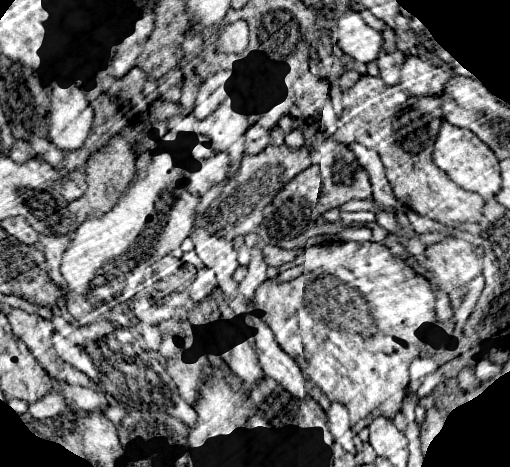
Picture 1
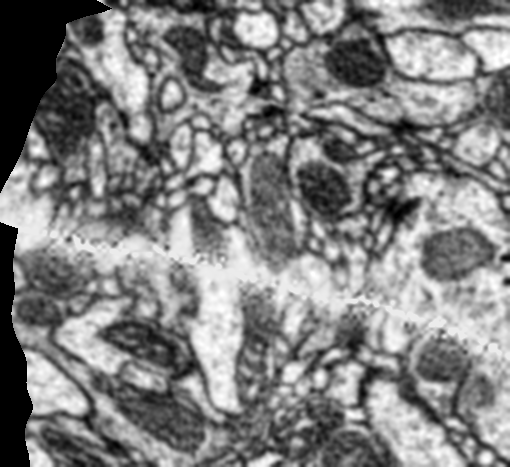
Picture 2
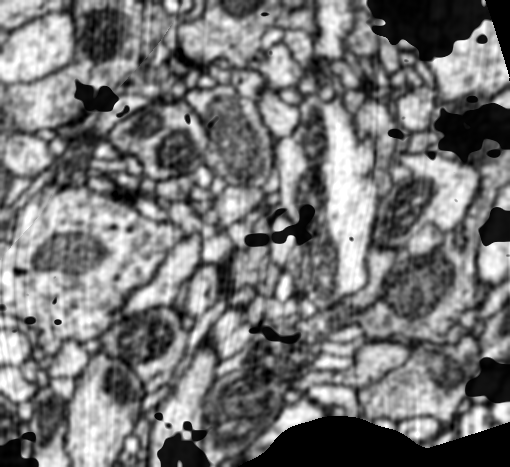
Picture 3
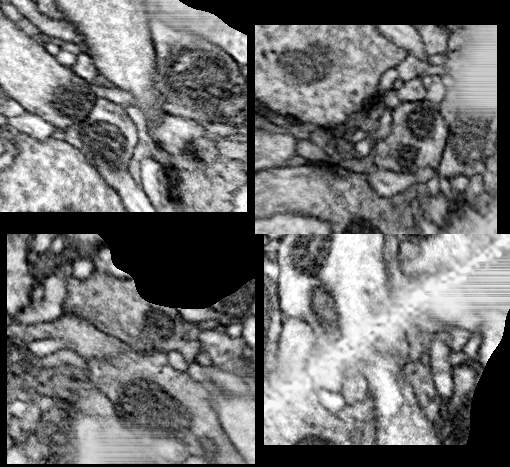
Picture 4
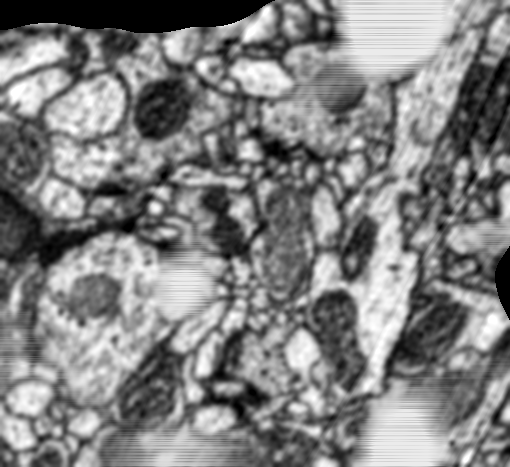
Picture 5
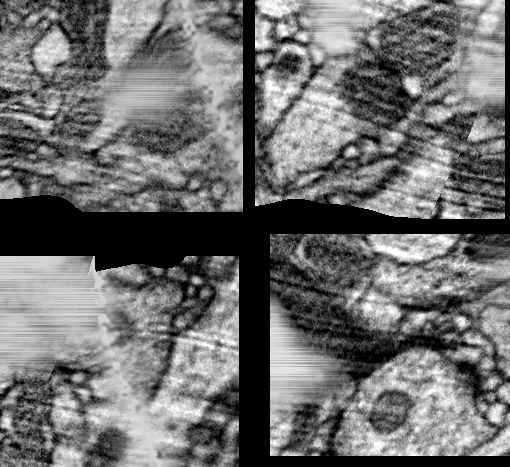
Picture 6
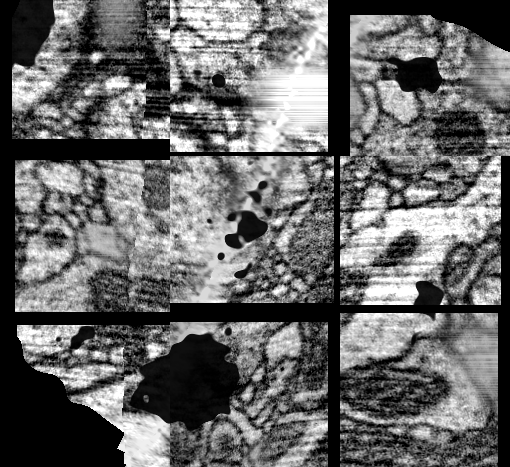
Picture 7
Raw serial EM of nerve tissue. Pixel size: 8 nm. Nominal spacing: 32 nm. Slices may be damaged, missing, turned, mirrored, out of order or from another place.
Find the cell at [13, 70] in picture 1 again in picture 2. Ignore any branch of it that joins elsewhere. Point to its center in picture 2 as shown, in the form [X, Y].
[61, 274]

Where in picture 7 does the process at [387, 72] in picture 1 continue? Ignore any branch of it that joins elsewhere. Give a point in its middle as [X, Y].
[365, 69]

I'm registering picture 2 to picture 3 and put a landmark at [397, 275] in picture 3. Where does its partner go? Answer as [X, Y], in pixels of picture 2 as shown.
[186, 406]

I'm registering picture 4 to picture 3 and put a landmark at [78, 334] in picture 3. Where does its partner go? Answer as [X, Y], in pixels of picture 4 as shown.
[53, 145]

